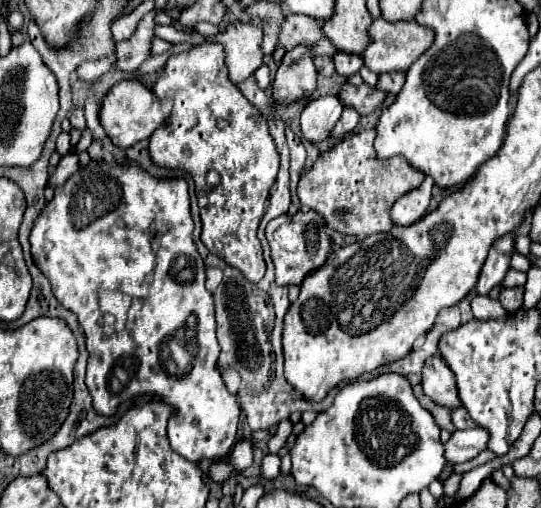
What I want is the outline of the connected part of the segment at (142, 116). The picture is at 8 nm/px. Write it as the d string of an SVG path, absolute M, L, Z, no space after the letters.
M120 81L120 83L112 85L108 89L108 93L104 95L98 117L100 117L100 125L108 133L110 141L116 147L126 149L142 139L148 139L154 133L154 129L158 129L160 123L164 123L164 119L170 115L170 107L172 107L170 101L160 101L140 81Z

